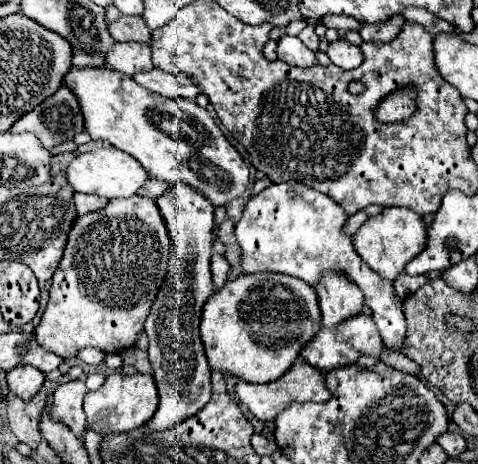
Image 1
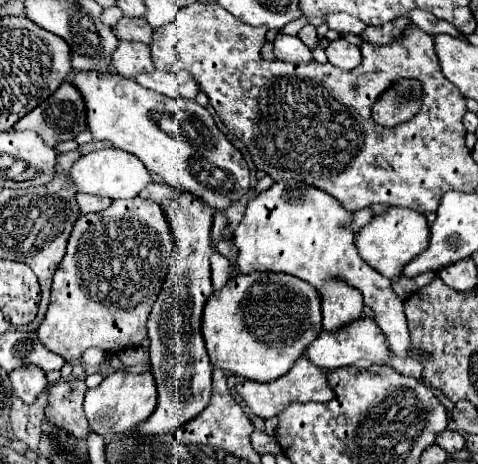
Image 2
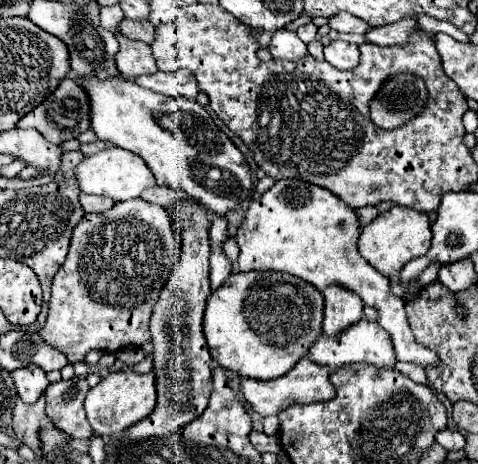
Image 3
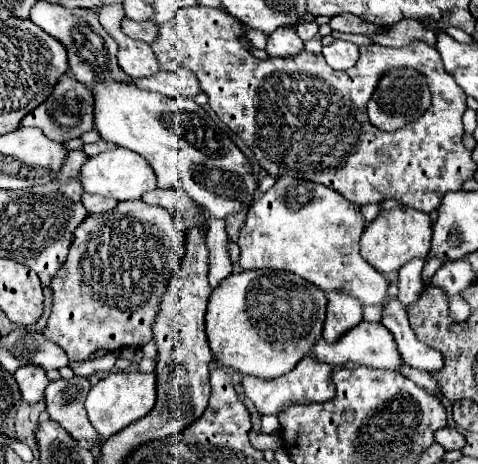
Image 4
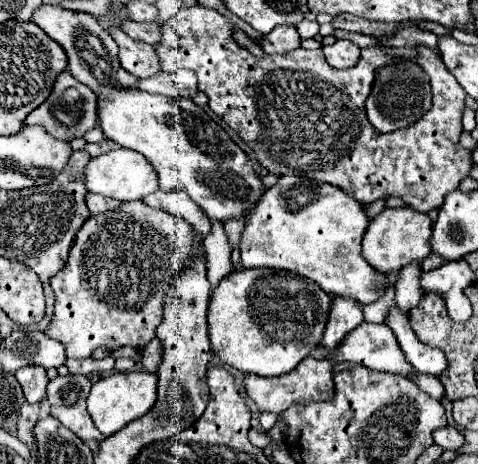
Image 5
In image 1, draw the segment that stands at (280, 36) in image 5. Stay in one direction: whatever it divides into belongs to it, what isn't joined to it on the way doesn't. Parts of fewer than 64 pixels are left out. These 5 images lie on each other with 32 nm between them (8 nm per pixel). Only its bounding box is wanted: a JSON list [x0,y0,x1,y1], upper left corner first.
[276,36,316,66]

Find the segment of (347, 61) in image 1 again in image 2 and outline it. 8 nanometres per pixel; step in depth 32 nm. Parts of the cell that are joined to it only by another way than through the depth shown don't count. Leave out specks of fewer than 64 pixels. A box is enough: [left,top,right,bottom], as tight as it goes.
[324,40,362,70]

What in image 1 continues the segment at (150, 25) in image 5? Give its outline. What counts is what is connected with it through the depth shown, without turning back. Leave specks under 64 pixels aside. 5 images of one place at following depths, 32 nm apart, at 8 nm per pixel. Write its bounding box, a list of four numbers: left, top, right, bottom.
[108,16,152,42]

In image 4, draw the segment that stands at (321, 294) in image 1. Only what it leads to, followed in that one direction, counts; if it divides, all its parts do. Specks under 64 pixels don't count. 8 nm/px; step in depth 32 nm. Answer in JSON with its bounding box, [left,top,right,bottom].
[322,290,362,344]

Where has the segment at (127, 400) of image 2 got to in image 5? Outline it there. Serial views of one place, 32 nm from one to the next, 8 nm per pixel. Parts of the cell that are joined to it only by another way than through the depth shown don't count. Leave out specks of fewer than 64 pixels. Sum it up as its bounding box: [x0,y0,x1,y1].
[88,372,158,436]

